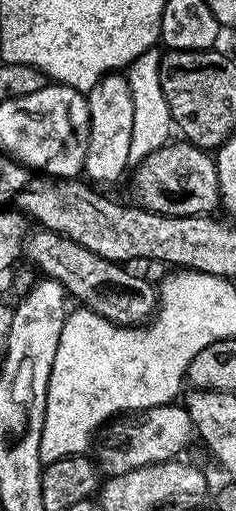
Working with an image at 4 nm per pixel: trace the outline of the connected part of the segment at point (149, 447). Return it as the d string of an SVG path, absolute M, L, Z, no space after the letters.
M176 402L164 403L140 412L136 417L114 418L100 432L95 462L106 476L122 475L131 469L139 469L152 463L168 463L180 456L177 454L188 445L189 438L193 439L194 435L194 425L185 407Z

